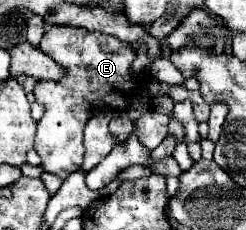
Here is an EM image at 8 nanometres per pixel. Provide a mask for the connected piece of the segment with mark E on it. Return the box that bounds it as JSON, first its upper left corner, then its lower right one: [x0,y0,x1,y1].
[33,26,151,180]

